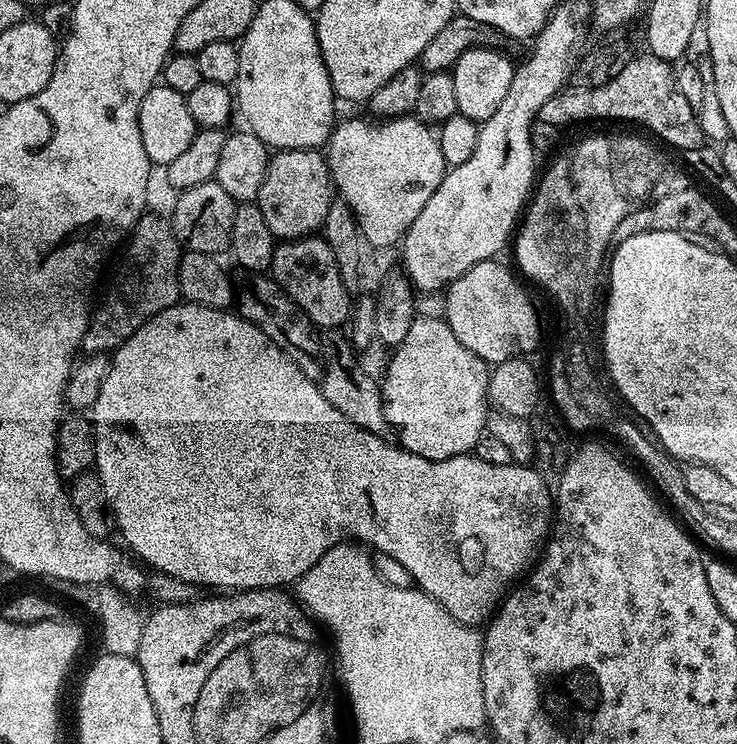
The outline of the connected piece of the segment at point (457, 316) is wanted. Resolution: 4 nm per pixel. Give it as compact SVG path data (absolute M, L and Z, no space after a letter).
M495 259L478 262L478 266L466 270L466 274L449 284L443 297L442 316L450 330L454 330L454 338L489 366L532 354L528 352L540 344L540 320L531 298L524 293L525 285L496 263L500 262Z

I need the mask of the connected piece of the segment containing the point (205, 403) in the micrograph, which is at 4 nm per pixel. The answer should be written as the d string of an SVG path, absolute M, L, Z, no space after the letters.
M178 302L174 307L162 310L156 316L151 316L141 328L134 330L134 334L130 334L130 338L126 338L126 342L122 342L122 346L111 353L110 359L112 361L110 374L106 374L106 382L102 382L102 390L98 390L98 402L94 402L94 406L90 409L92 434L96 437L96 462L94 471L102 482L102 490L104 491L104 497L108 503L107 509L111 519L114 521L115 531L117 528L117 530L120 531L121 538L128 543L129 549L127 548L127 551L131 553L137 561L145 560L145 562L140 562L147 565L149 569L152 567L157 568L160 572L164 572L160 574L163 574L165 577L180 580L184 584L194 584L201 589L279 589L281 586L295 585L296 581L303 578L306 574L306 570L310 570L310 566L314 566L314 562L318 562L318 558L322 558L322 554L326 554L326 550L330 550L334 545L343 544L345 542L359 542L369 549L394 558L394 562L398 562L402 566L402 570L408 572L409 581L411 581L415 587L419 588L421 592L425 592L427 596L434 598L434 602L438 602L443 606L457 622L465 626L480 626L495 613L498 605L503 601L504 597L508 595L513 585L537 563L538 557L541 555L542 549L550 535L550 529L554 519L554 492L550 484L547 484L547 482L543 480L545 477L541 475L535 467L527 464L514 463L507 464L506 466L493 466L491 462L482 462L482 458L478 458L474 454L455 456L454 458L446 458L445 460L431 460L430 458L422 458L413 452L407 452L405 448L401 448L395 443L392 443L393 445L387 444L387 442L383 440L385 438L383 435L362 430L358 426L354 426L354 422L350 422L350 418L346 418L346 414L338 414L338 410L334 410L334 406L330 406L330 402L324 397L323 387L321 387L317 381L306 378L306 374L302 374L302 370L298 370L298 366L294 366L294 362L290 362L290 358L286 358L286 354L282 354L282 350L278 350L278 346L274 342L270 342L270 338L266 338L266 334L262 334L262 330L258 330L249 320L243 320L235 311L222 308L207 308L201 304Z

